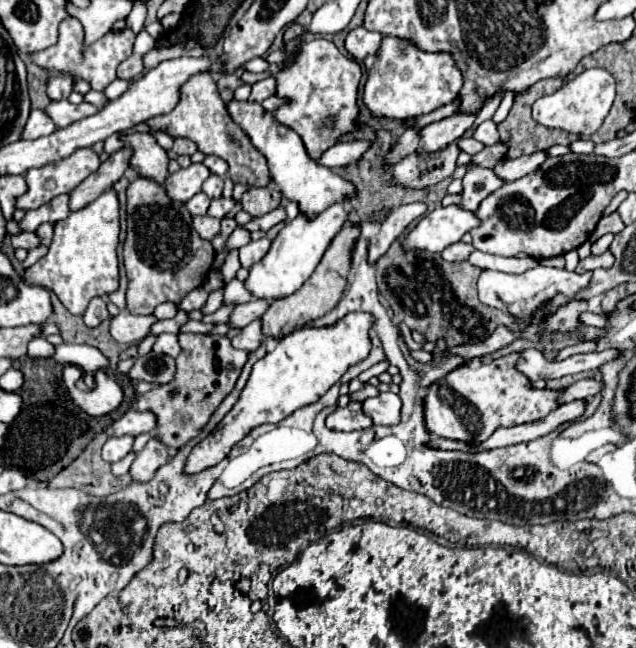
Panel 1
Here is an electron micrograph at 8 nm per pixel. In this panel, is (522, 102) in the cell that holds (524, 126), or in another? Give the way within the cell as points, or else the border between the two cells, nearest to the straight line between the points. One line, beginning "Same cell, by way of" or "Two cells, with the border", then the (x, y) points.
Same cell, by way of (519, 113)

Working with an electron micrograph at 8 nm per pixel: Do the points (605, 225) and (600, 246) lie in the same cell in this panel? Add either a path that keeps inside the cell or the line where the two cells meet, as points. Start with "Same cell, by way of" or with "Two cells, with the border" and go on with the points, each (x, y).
Two cells, with the border (590, 240), (598, 239), (599, 237), (602, 237), (603, 235), (609, 233), (612, 233), (614, 235)

